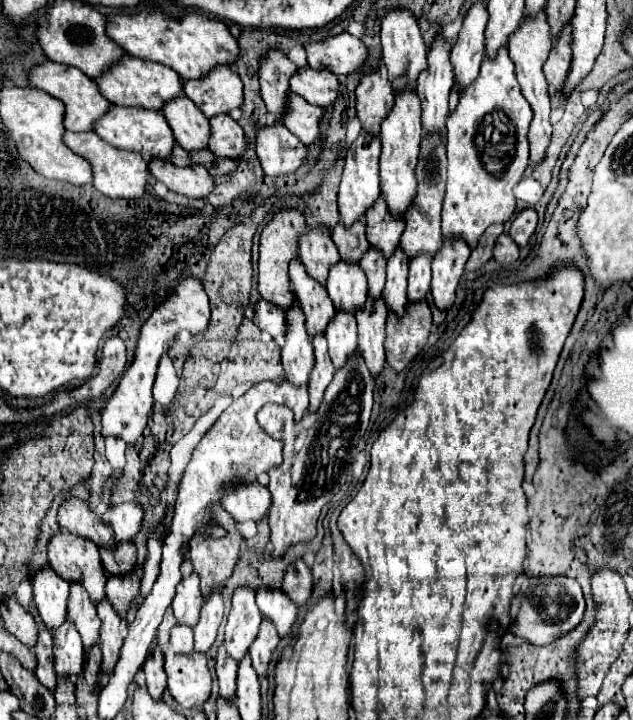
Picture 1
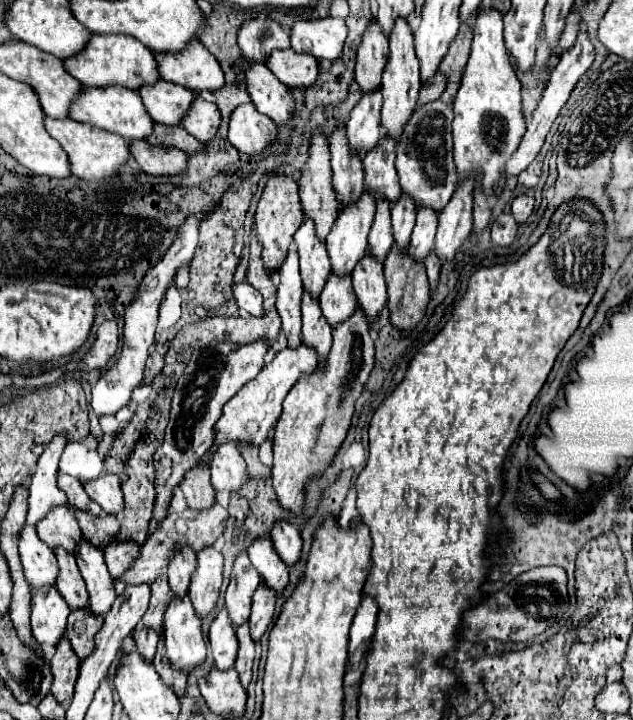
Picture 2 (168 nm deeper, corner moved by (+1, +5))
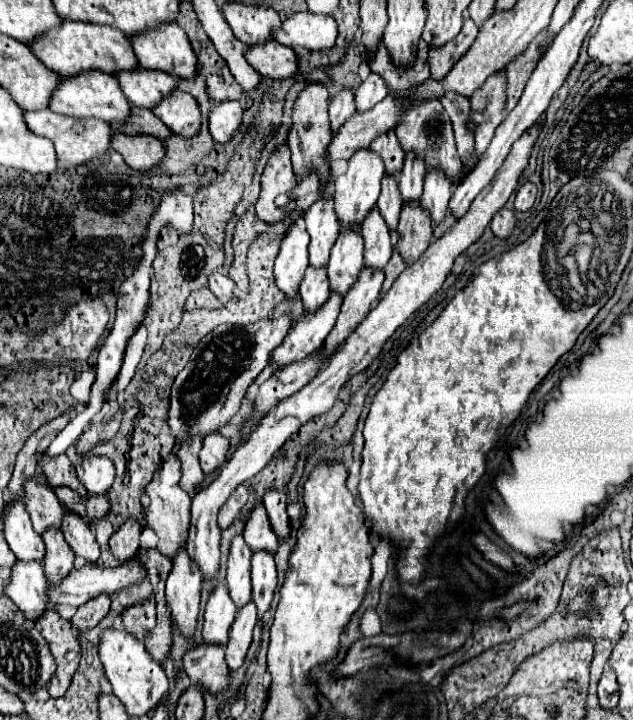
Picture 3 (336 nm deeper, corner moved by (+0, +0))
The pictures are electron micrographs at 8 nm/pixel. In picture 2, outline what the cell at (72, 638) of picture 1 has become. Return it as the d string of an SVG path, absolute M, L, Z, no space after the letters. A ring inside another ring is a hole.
M31 589L33 611L31 611L31 629L35 639L41 645L55 647L67 629L67 617L71 613L69 605L63 601L57 589Z

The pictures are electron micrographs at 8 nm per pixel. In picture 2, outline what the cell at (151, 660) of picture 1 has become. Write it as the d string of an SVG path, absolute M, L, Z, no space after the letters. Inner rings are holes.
M135 629L133 639L135 639L137 651L141 653L141 657L147 657L147 661L153 661L155 653L157 653L159 635L155 631L151 631L151 629Z

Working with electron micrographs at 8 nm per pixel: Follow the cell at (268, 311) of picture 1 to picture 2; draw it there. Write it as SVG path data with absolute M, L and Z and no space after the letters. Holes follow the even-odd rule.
M239 283L233 287L235 301L243 313L249 313L253 317L261 317L265 313L263 309L263 295L249 283Z

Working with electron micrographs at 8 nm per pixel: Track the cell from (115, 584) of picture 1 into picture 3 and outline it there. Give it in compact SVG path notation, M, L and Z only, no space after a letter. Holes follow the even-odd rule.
M128 520L116 530L116 534L112 534L110 550L120 562L128 562L138 554L140 532L142 532L142 524L136 520Z

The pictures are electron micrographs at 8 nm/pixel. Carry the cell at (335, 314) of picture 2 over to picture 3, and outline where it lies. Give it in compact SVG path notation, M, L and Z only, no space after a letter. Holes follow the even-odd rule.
M360 230L356 234L338 234L336 246L328 260L330 290L346 296L350 286L356 282L358 272L364 266L364 242L360 242Z

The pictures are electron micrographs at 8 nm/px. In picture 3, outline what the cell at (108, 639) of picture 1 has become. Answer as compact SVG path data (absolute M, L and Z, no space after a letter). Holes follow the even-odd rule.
M66 508L60 530L76 556L86 558L88 564L94 564L100 558L100 548L94 538L94 530L86 518L80 518L78 514L72 514L72 510Z

